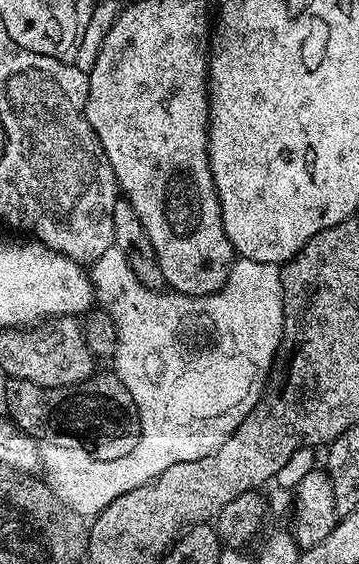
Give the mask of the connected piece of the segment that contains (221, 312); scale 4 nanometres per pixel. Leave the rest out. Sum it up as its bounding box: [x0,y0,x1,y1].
[40,247,284,518]

